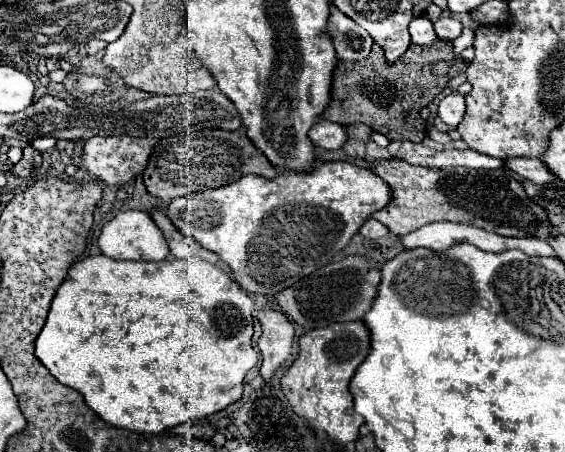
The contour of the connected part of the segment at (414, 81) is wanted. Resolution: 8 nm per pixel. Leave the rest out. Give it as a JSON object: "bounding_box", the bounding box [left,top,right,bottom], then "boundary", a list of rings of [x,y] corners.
{"bounding_box":[321,41,465,143],"boundary":[[[433,41],[427,47],[409,45],[409,49],[395,61],[393,67],[385,63],[383,49],[375,43],[369,57],[365,61],[337,61],[333,71],[333,85],[331,85],[331,103],[327,105],[325,113],[321,115],[327,121],[335,121],[341,125],[351,123],[365,123],[373,131],[383,133],[389,139],[407,139],[413,143],[421,143],[425,139],[423,129],[425,121],[419,117],[419,111],[427,107],[447,85],[447,81],[461,69],[465,63],[457,63],[451,73],[443,79],[431,75],[431,65],[437,61],[451,61],[453,59],[453,43],[449,41]]]}

